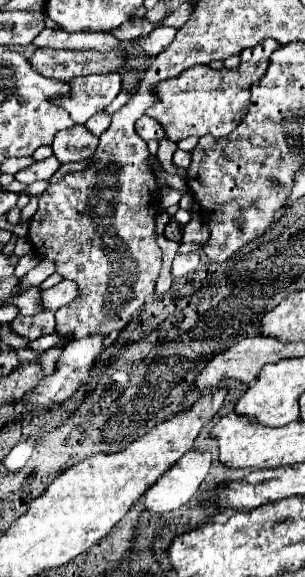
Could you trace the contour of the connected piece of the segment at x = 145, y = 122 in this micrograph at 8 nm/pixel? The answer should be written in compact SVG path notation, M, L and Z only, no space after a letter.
M143 116L135 122L135 130L137 134L143 138L143 140L161 140L165 136L163 128L157 124L157 120L149 118L149 116Z

